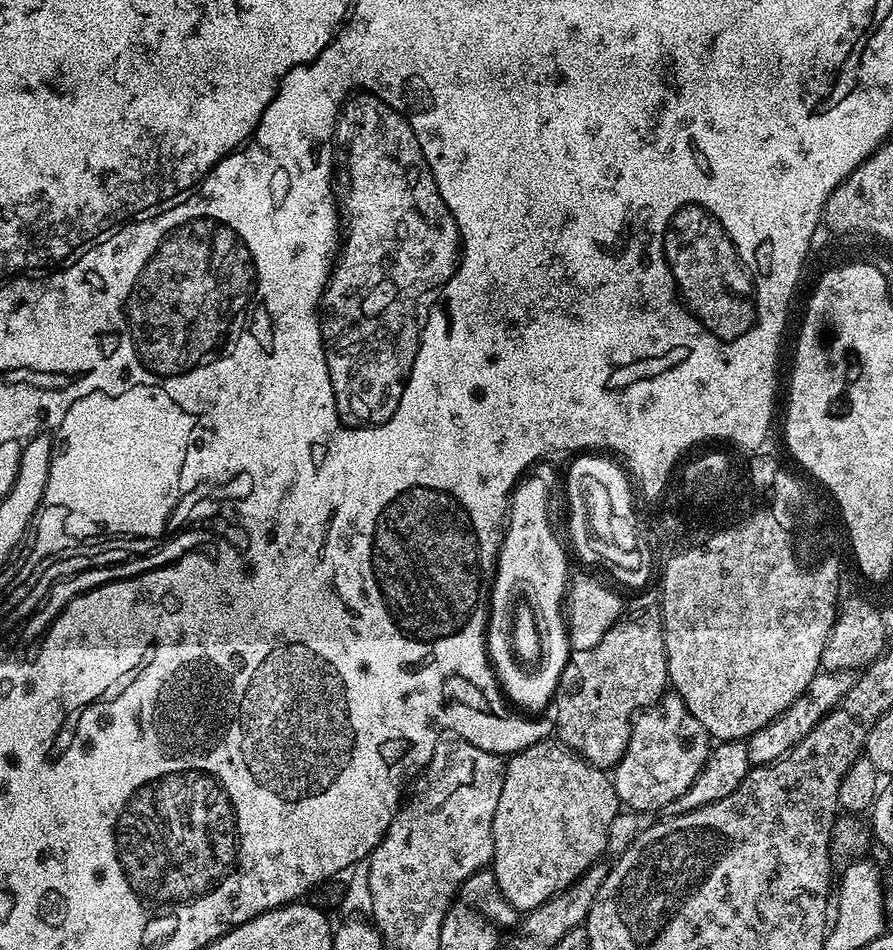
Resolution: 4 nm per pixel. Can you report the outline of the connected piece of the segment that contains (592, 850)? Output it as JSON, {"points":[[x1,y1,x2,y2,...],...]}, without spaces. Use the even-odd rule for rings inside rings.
{"points":[[555,739,543,740,515,753,504,769,502,794,498,798,498,810,494,810,492,831,494,854,490,871,496,876,496,892,503,896,505,905,527,914,557,892,572,887,587,868,603,857,600,855,608,844,608,831,616,820,616,811,621,808,609,773,592,767,583,756,577,756]]}

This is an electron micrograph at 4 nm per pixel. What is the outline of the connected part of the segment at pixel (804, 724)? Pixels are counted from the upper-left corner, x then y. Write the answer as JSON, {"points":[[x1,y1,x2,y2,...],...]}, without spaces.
{"points":[[823,670,817,672,810,686,806,686,803,694,790,707,782,714,778,714,778,718,762,726,762,730,748,737,746,743,749,765,773,764,775,760,783,760,787,752,794,750,794,746,798,746,798,742,802,742,802,738,806,738,806,734,810,734,814,726,818,726,818,722,822,722,827,712,834,710,834,706,838,706,840,699,848,693,848,687,851,686,853,679,852,672,825,672]]}

